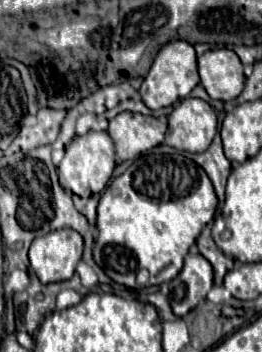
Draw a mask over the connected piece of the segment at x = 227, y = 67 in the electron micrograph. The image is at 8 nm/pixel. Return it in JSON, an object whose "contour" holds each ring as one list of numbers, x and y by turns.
{"contour":[[209,50,199,56,199,76,207,94,215,100,233,100,241,94,245,74,233,50]]}

